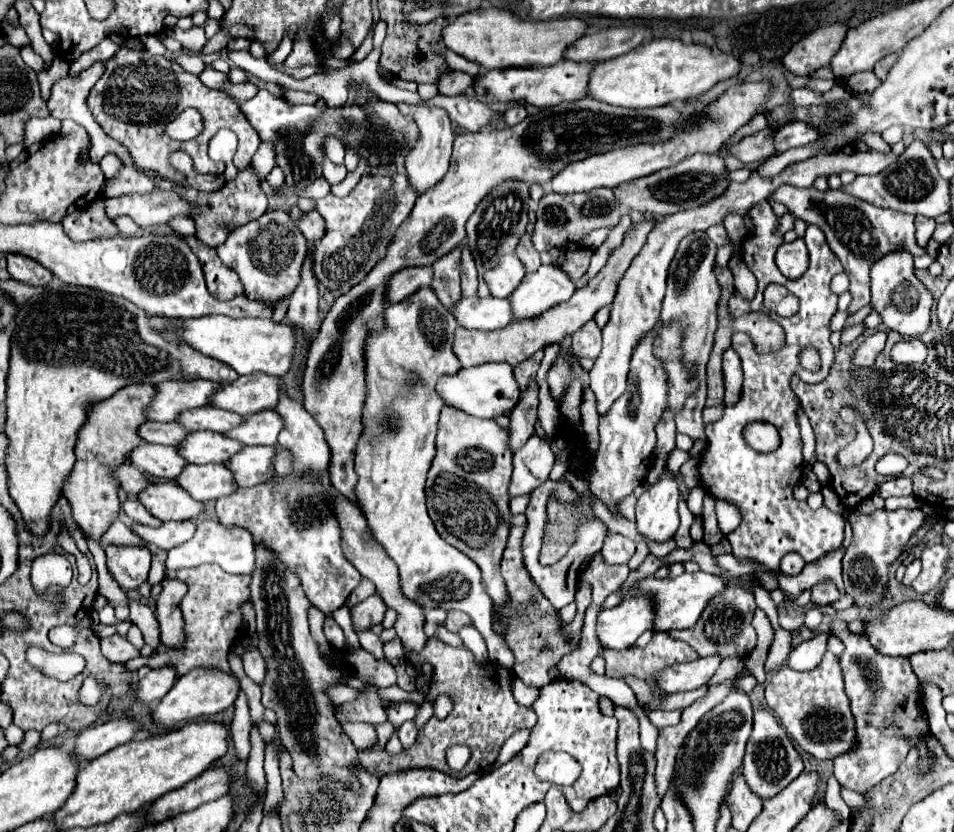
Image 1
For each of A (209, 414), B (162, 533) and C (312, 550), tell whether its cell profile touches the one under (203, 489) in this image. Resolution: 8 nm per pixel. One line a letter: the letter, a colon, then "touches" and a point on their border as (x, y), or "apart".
A: apart
B: apart
C: touches (227, 495)

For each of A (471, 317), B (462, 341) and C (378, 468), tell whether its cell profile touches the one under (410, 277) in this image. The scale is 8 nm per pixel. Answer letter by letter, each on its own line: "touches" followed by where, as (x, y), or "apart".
A: apart
B: apart
C: touches (411, 295)

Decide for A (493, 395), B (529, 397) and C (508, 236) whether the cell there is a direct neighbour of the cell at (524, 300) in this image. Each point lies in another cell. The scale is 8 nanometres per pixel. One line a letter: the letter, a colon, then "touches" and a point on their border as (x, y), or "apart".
A: apart
B: apart
C: apart

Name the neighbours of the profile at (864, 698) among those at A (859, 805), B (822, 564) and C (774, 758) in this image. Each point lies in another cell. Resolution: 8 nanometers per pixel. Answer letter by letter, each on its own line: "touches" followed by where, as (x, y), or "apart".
A: touches (853, 790)
B: apart
C: apart

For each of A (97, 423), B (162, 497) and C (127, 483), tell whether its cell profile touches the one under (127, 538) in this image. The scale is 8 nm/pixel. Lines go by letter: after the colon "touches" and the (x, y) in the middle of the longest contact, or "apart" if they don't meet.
A: touches (106, 528)
B: apart
C: apart

